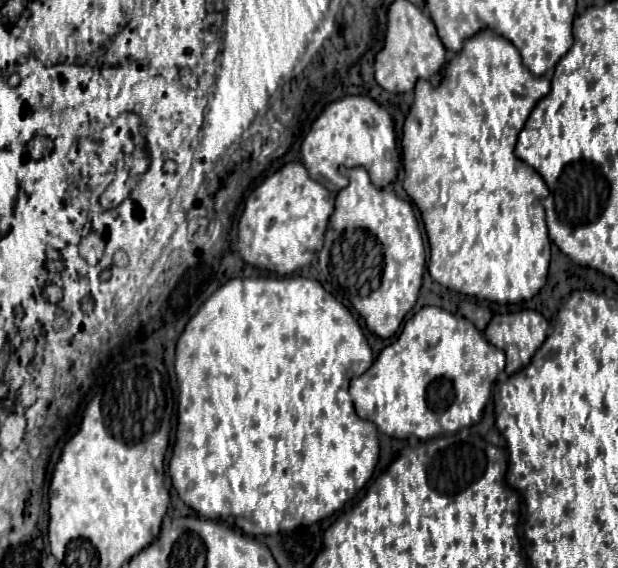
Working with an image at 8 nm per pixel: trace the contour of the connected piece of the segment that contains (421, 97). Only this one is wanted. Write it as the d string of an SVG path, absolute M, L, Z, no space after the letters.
M480 31L474 37L466 39L464 49L460 53L456 53L456 57L452 61L448 61L448 65L444 69L444 79L442 79L442 83L438 87L430 87L430 83L424 81L424 79L420 79L416 83L414 105L412 105L412 109L410 109L408 117L406 117L404 137L402 137L404 169L406 169L404 189L410 195L410 199L418 205L418 209L422 213L424 229L426 229L426 235L428 235L428 241L430 241L430 265L428 265L428 271L430 271L432 279L436 283L440 283L442 287L446 287L450 291L456 291L456 293L476 297L476 299L486 299L486 301L500 303L500 305L502 303L512 305L512 303L530 301L546 285L548 265L550 265L550 239L548 239L548 231L546 231L542 201L548 197L548 187L546 187L544 179L540 179L540 175L536 171L532 171L532 167L528 167L524 161L516 159L514 147L516 147L518 135L524 129L532 109L548 93L550 93L550 81L544 79L544 77L534 77L524 67L516 47L512 47L512 43L508 43L504 37L494 35L492 31Z

